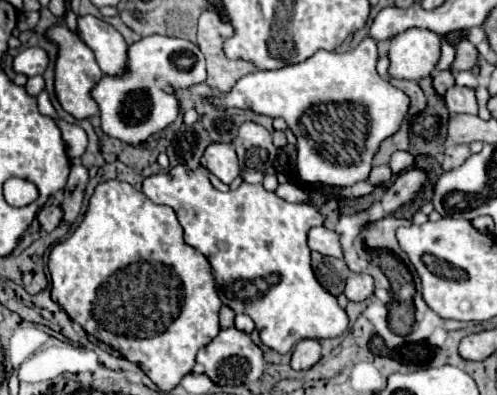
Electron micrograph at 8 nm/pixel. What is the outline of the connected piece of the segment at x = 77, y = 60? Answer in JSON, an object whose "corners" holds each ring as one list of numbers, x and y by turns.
{"corners":[[57,25,47,31,49,39,59,45,59,59,55,65,55,93,61,103,61,107,71,113,75,119,89,119,91,115,99,113,97,101,91,97,91,89,101,81,103,73,95,61,93,51,65,25]]}

